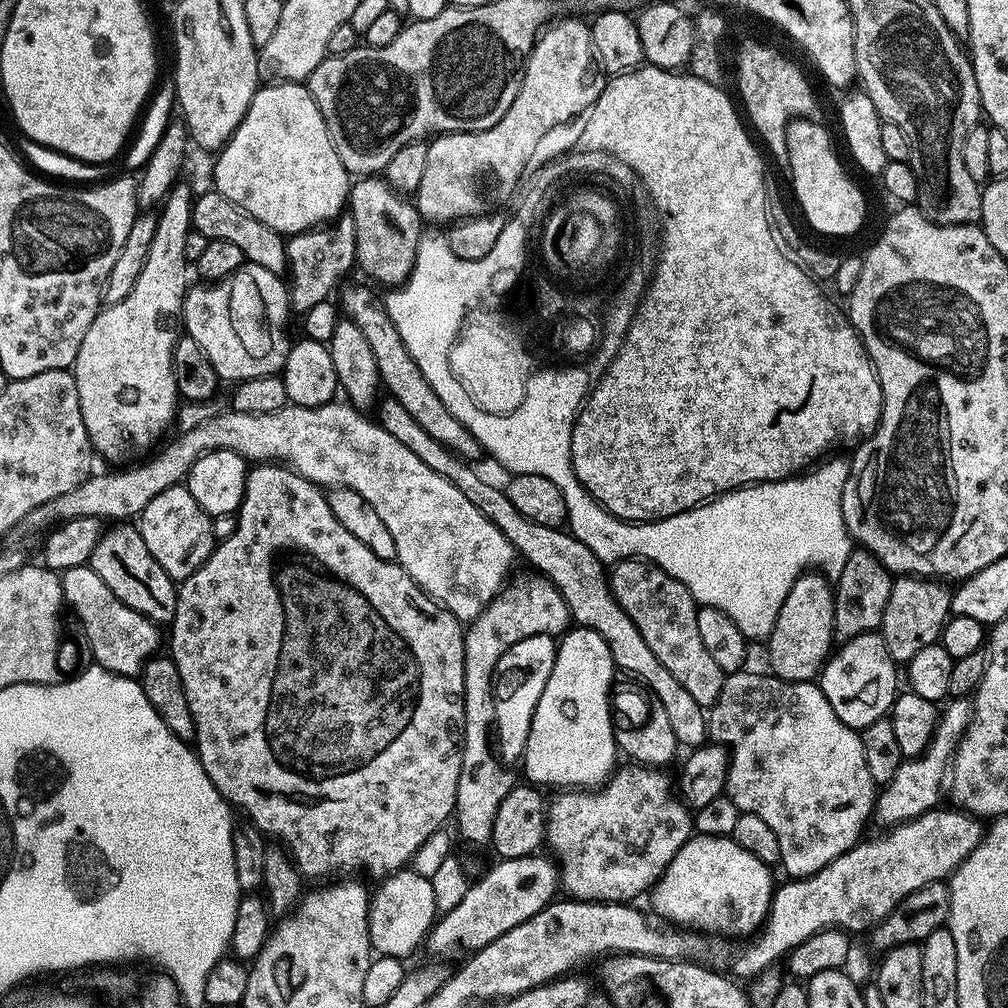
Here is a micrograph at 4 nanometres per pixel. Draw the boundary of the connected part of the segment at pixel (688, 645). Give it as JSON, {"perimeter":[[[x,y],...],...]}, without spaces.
{"perimeter":[[[622,560],[618,564],[611,565],[610,583],[614,598],[630,614],[630,622],[638,626],[638,634],[646,638],[646,646],[654,650],[654,658],[678,678],[682,690],[694,697],[706,710],[722,694],[722,682],[725,672],[721,670],[714,658],[706,651],[706,645],[698,634],[698,622],[696,621],[697,602],[686,590],[678,578],[670,578],[666,570],[662,570],[656,564],[650,564],[646,560]]]}

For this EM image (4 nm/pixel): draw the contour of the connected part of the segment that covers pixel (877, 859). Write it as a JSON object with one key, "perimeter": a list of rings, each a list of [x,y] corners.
{"perimeter":[[[937,806],[912,820],[889,827],[884,832],[885,836],[876,836],[873,840],[861,839],[860,843],[846,850],[846,854],[834,858],[834,862],[830,862],[814,875],[789,879],[789,884],[784,884],[781,888],[779,885],[773,891],[772,909],[768,912],[763,928],[751,938],[745,939],[741,943],[744,945],[733,954],[731,975],[744,982],[751,981],[763,974],[767,968],[783,961],[789,952],[802,946],[806,938],[827,928],[842,928],[849,934],[864,931],[867,933],[881,924],[896,909],[898,902],[914,894],[914,890],[922,890],[922,886],[927,884],[947,881],[960,863],[980,845],[986,831],[985,825],[980,825],[983,823],[977,817],[948,808]]]}

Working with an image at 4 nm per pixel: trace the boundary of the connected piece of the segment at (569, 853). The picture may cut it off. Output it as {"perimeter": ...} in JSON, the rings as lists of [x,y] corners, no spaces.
{"perimeter":[[[628,766],[632,768],[621,767],[619,770],[613,771],[608,777],[606,783],[595,790],[564,790],[556,796],[547,805],[548,821],[544,823],[544,839],[547,847],[552,847],[556,851],[554,855],[555,863],[558,865],[558,884],[561,889],[564,888],[569,897],[574,900],[590,900],[593,902],[603,902],[606,904],[623,904],[625,902],[635,901],[635,896],[640,896],[649,891],[660,879],[660,873],[663,872],[665,866],[674,858],[681,846],[687,840],[692,839],[694,835],[694,816],[687,804],[683,800],[674,795],[674,784],[668,781],[667,771],[648,767],[648,766]]]}

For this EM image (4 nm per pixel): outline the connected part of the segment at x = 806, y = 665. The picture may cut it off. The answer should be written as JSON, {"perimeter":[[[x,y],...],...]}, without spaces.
{"perimeter":[[[809,570],[796,579],[794,586],[790,586],[790,594],[786,594],[786,602],[782,602],[778,610],[778,618],[766,641],[771,675],[790,682],[812,682],[819,677],[820,669],[824,667],[834,648],[832,640],[836,636],[835,601],[834,588],[829,577],[819,571]]]}

